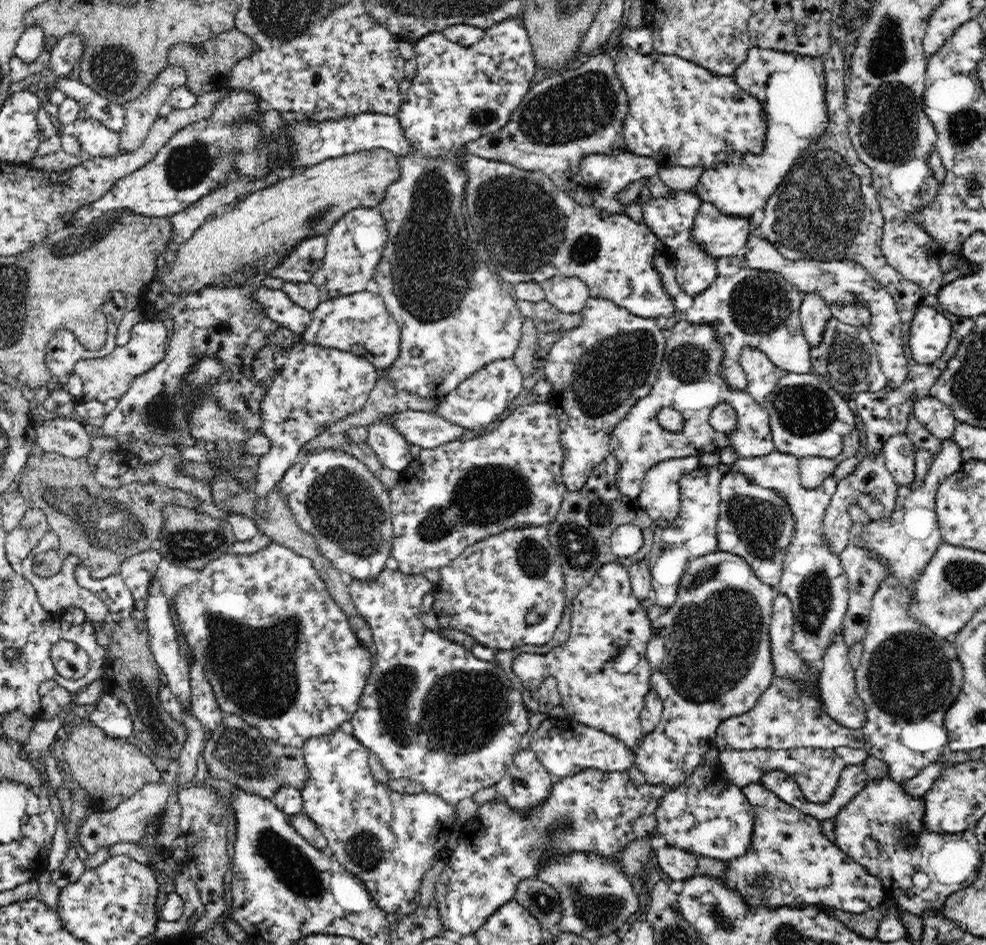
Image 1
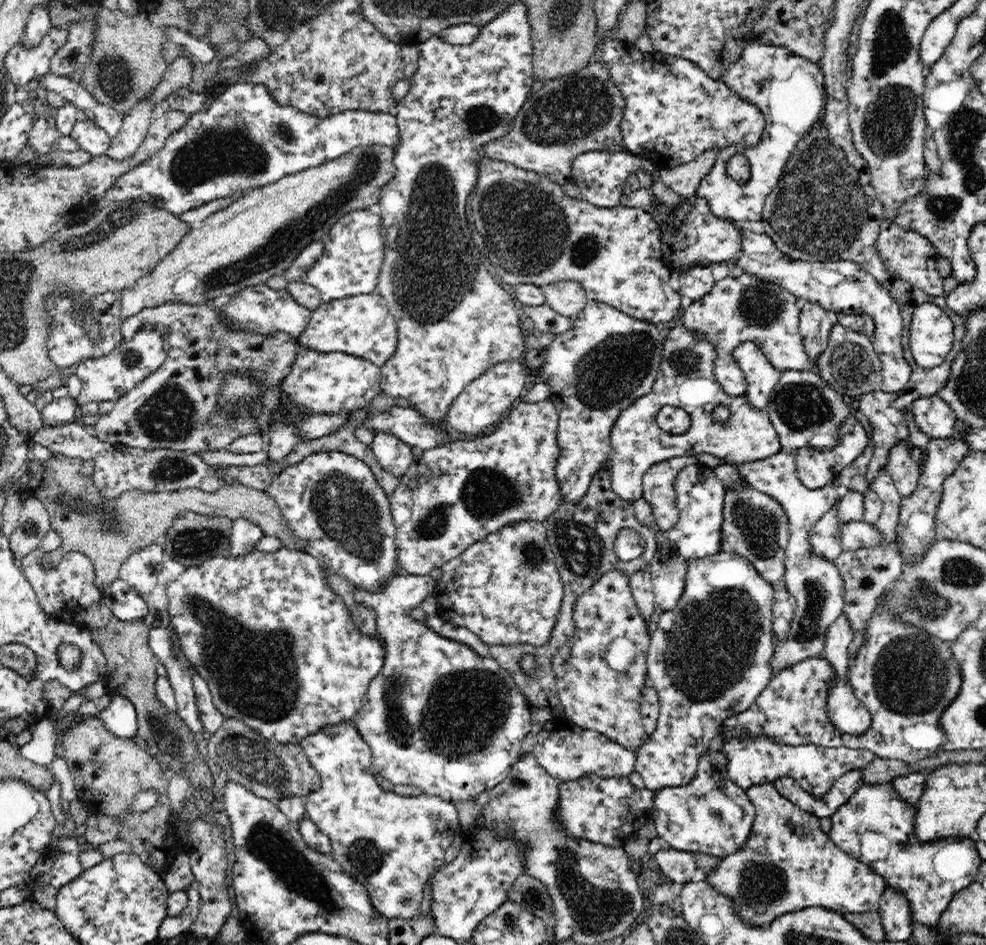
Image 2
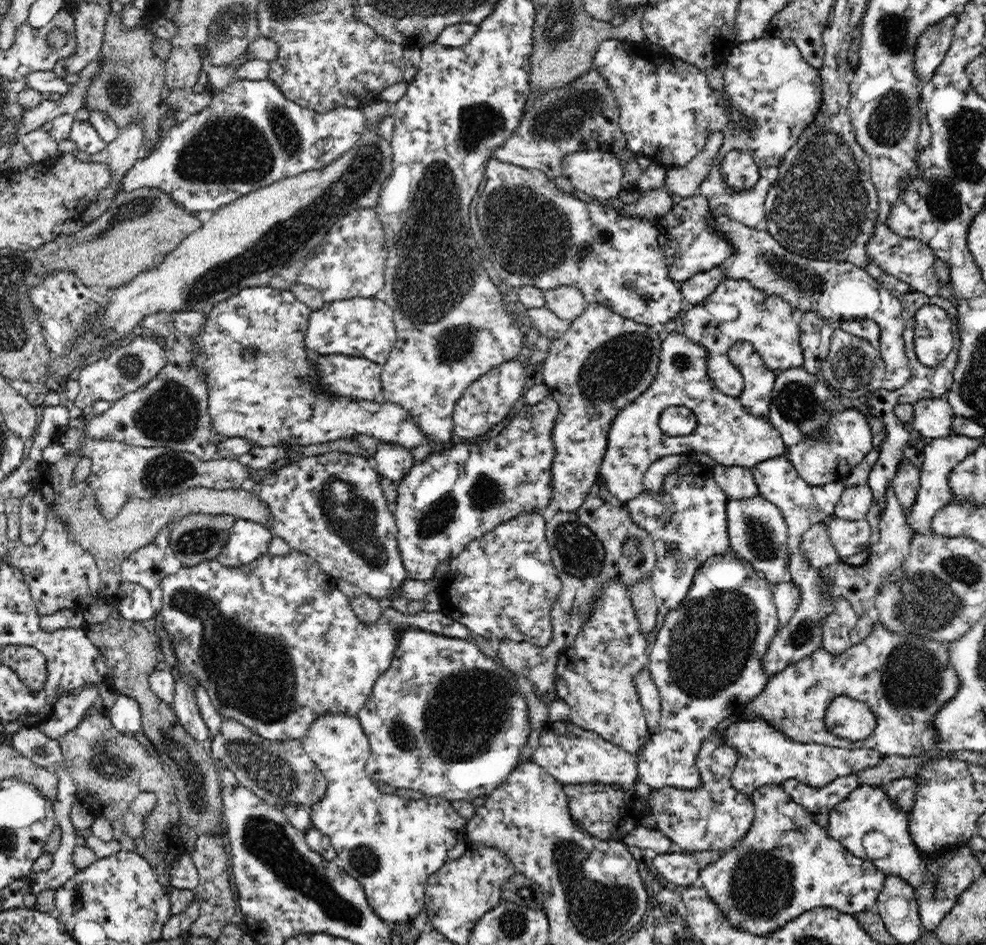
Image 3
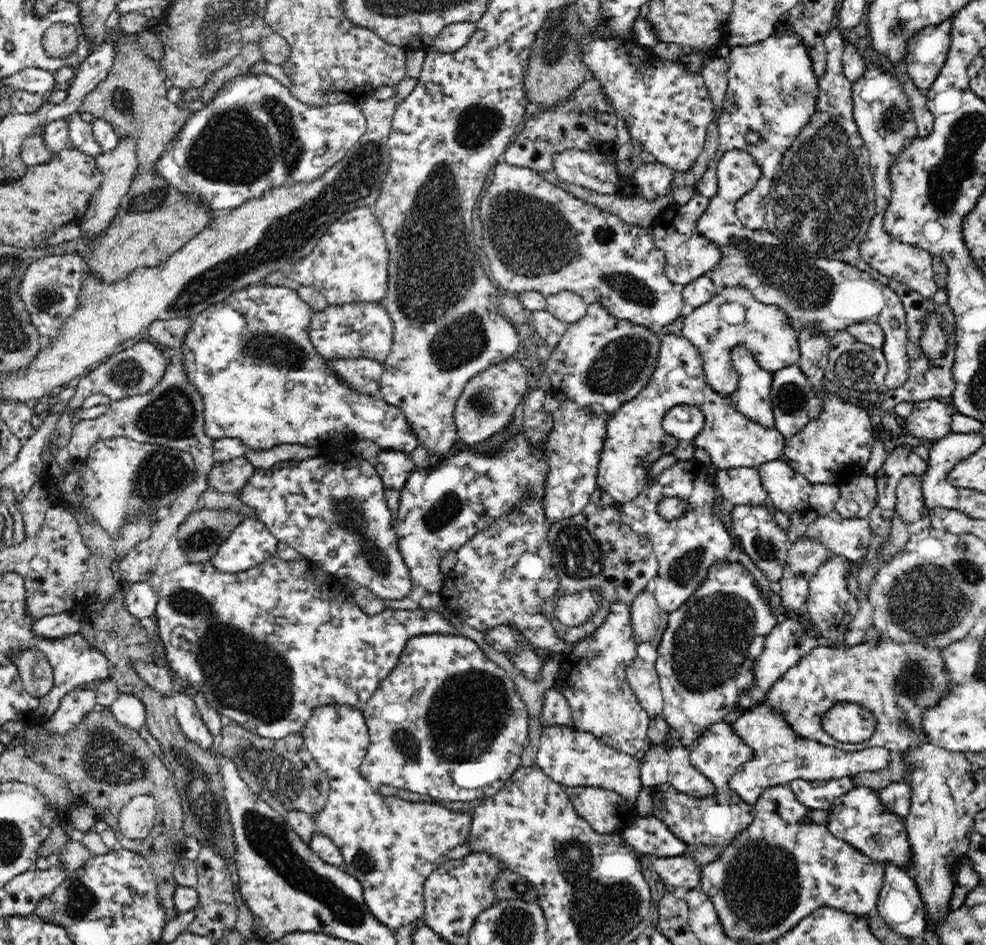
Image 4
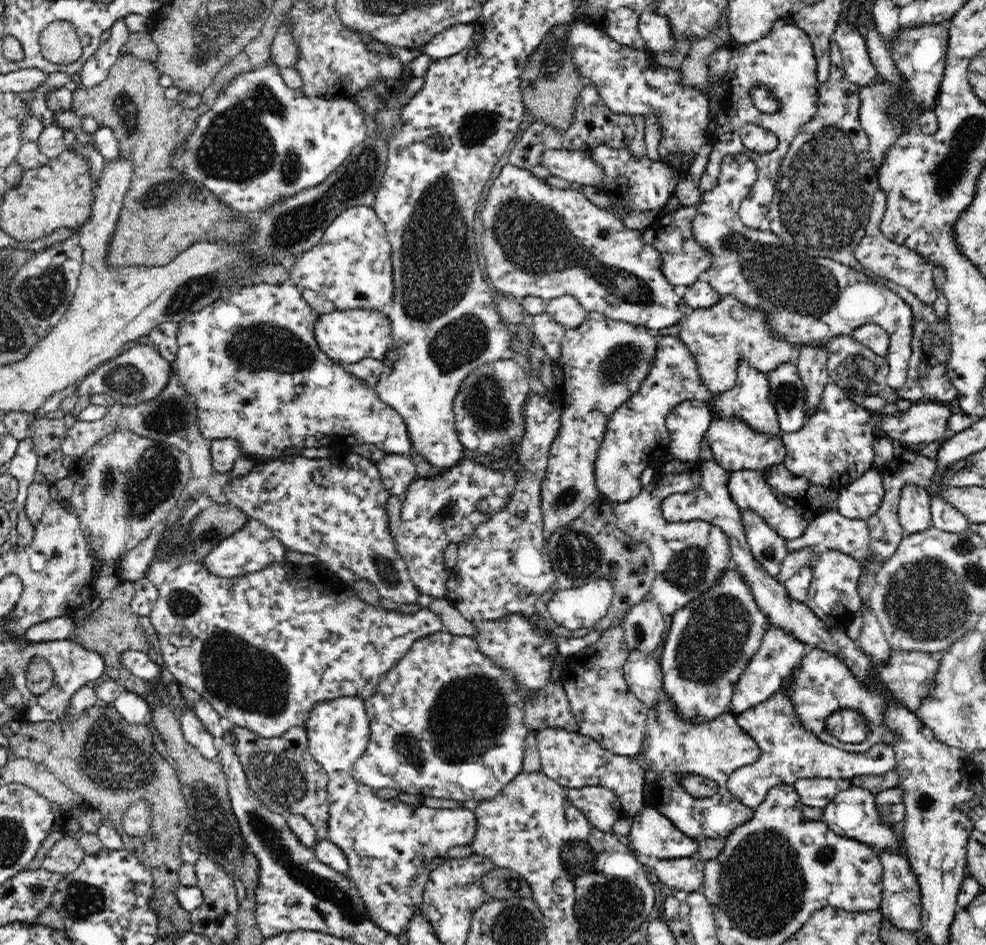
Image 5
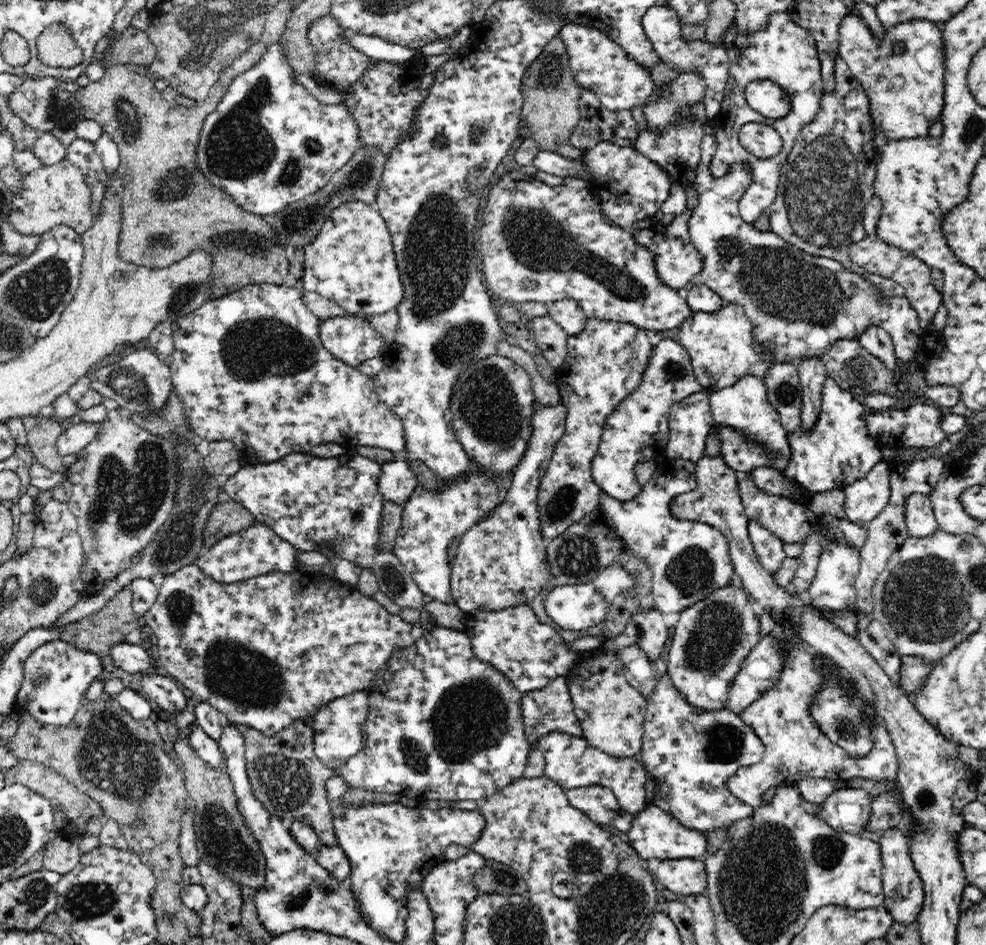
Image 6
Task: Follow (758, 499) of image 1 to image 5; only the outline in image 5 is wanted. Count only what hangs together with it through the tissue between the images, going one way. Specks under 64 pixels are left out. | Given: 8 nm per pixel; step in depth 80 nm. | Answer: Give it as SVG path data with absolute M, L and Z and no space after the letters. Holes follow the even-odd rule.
M741 511L741 517L745 537L754 558L769 576L777 578L789 553L786 549L786 539L778 535L758 513Z

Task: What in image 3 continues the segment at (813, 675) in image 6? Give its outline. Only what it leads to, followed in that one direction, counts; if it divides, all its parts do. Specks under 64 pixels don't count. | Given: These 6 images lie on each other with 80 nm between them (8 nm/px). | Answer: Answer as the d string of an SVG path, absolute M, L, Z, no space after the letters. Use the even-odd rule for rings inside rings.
M762 716L732 723L724 732L725 739L739 752L738 764L733 768L732 786L743 795L752 796L757 788L780 785L788 779L796 779L812 788L830 784L832 780L856 774L868 767L875 767L884 758L877 750L869 748L839 748L822 744L792 740L780 728L774 728Z

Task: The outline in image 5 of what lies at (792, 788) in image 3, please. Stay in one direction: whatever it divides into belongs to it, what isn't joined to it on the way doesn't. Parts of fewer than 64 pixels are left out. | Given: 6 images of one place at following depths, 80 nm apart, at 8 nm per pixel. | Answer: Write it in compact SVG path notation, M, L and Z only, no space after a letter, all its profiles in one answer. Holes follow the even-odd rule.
M803 778L796 780L793 787L799 794L803 805L824 808L838 792L842 792L850 787L850 779L833 778Z

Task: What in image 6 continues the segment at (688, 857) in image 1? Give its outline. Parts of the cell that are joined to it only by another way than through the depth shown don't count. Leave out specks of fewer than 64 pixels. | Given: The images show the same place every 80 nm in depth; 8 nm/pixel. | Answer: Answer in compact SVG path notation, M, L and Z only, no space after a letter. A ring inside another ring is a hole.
M704 859L661 860L658 869L652 873L674 894L700 895L707 887Z

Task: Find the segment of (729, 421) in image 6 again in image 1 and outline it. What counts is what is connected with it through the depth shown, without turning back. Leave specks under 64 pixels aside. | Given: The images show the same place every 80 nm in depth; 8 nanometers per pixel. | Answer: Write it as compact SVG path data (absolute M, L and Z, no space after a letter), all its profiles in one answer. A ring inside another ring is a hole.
M744 346L740 352L740 364L746 375L745 388L756 403L766 403L769 394L776 388L780 378L787 373L775 366L770 359L759 350Z

